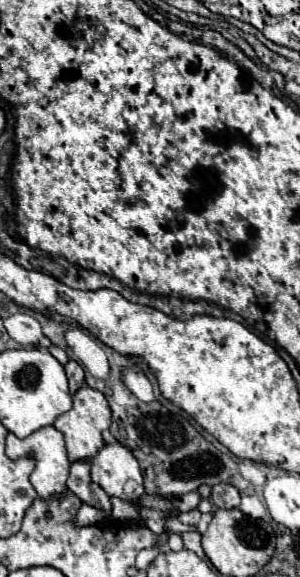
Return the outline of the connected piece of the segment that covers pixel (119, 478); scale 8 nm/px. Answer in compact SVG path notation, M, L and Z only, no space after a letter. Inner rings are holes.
M108 443L90 465L90 477L100 485L110 497L120 497L128 501L138 501L144 497L144 485L138 461L120 443ZM132 481L134 489L130 495L124 493L126 483Z

